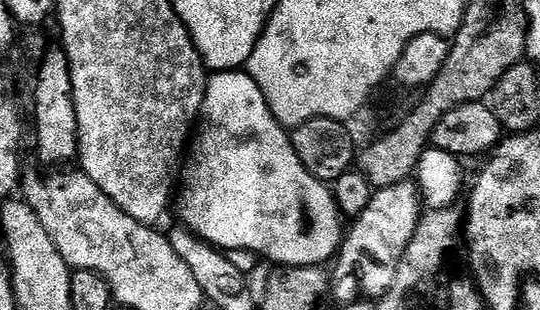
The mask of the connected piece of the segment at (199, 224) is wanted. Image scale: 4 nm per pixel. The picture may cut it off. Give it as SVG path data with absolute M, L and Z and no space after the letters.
M245 73L239 75L214 75L211 74L206 80L206 92L204 93L204 105L202 111L198 114L196 124L196 134L188 147L188 154L180 168L180 182L176 187L176 211L181 226L187 227L191 233L200 239L221 249L223 252L230 250L250 250L263 260L269 261L274 265L283 267L317 267L325 264L325 259L333 260L340 244L344 238L344 219L334 203L334 196L331 188L327 184L321 183L312 173L304 169L300 157L296 157L296 149L292 145L287 128L279 123L278 118L270 112L268 101L264 93L260 93L260 85L252 81L252 77Z

